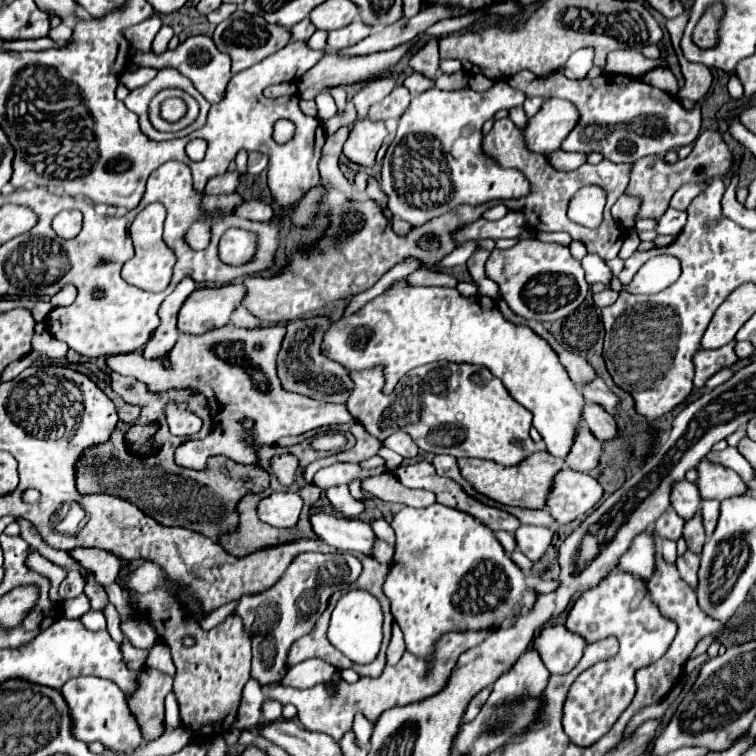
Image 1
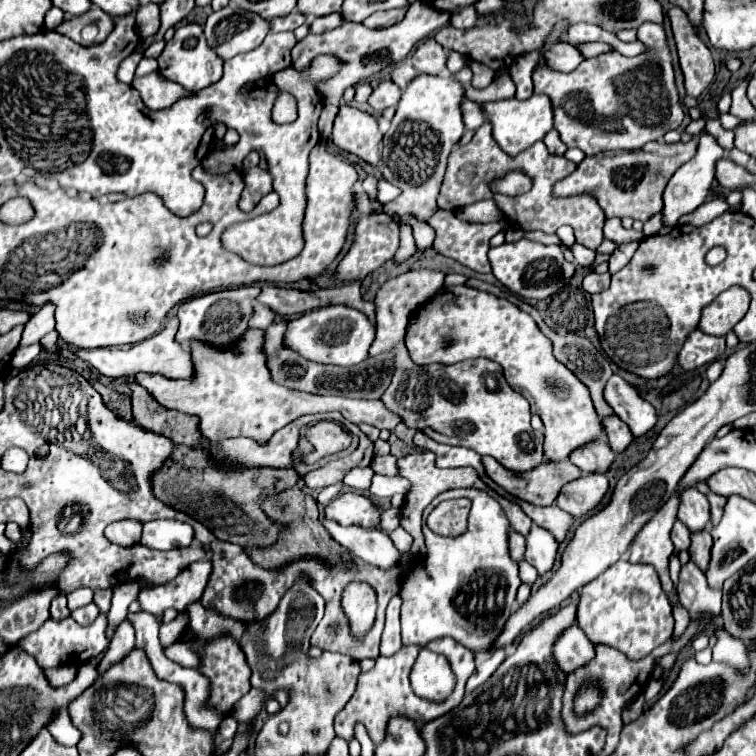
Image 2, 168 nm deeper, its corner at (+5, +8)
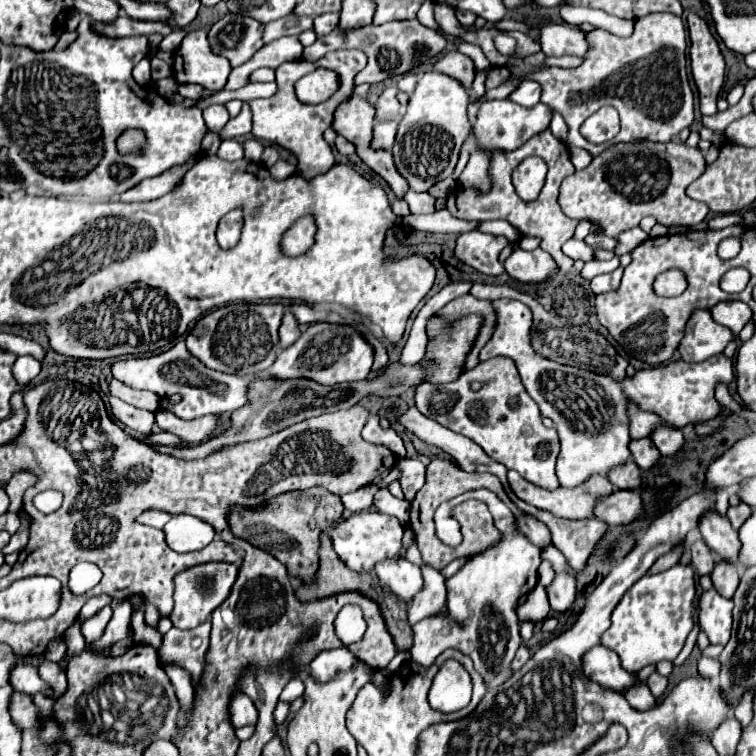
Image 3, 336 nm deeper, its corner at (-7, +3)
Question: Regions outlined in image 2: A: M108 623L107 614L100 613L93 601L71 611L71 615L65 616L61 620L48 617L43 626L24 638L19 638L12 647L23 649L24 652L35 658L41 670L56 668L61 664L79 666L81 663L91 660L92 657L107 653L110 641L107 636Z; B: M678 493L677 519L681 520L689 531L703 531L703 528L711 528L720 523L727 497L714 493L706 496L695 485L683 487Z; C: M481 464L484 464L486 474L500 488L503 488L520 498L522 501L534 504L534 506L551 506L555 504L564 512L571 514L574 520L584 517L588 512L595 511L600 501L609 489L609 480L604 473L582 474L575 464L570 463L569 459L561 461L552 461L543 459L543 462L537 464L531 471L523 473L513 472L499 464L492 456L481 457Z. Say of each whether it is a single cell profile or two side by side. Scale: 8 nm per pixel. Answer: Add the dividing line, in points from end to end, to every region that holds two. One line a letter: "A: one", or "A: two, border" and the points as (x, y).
A: two, border (71, 614), (71, 617), (82, 625), (87, 625), (100, 614)
B: two, border (707, 496), (710, 517), (708, 525)
C: two, border (581, 475), (568, 481), (559, 490), (554, 500), (555, 503)

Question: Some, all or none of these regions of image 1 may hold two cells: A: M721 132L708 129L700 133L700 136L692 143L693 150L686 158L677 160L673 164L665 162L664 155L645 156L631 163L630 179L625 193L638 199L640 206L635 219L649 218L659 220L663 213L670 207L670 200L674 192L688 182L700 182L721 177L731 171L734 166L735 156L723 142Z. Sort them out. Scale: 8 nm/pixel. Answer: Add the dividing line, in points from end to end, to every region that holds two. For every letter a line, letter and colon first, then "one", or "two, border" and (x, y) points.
A: one

